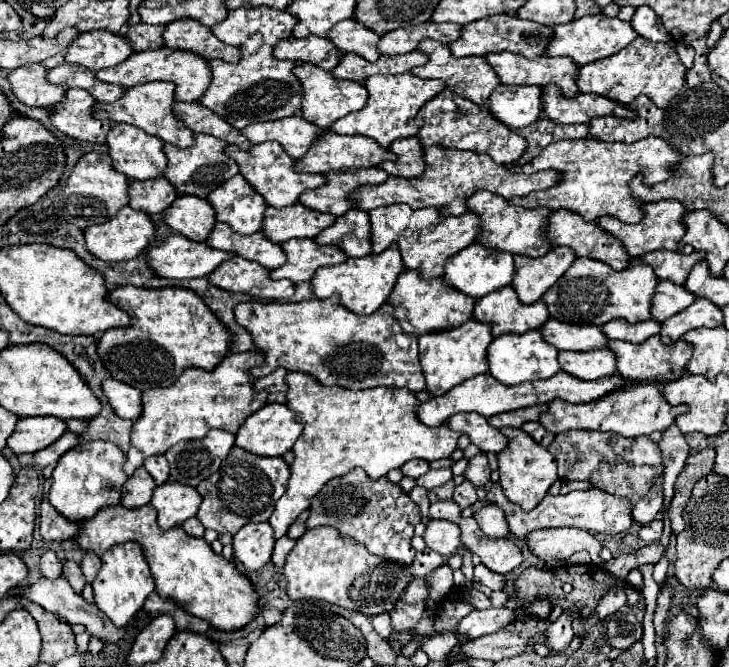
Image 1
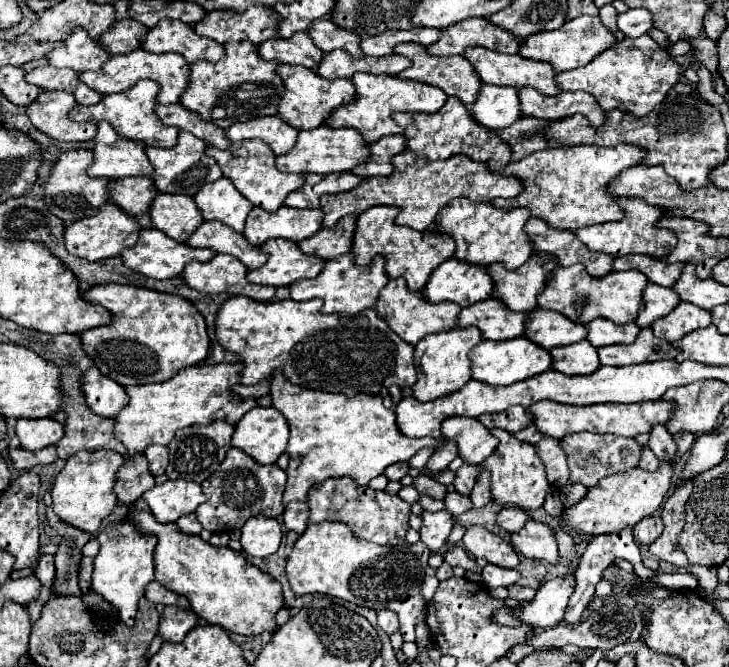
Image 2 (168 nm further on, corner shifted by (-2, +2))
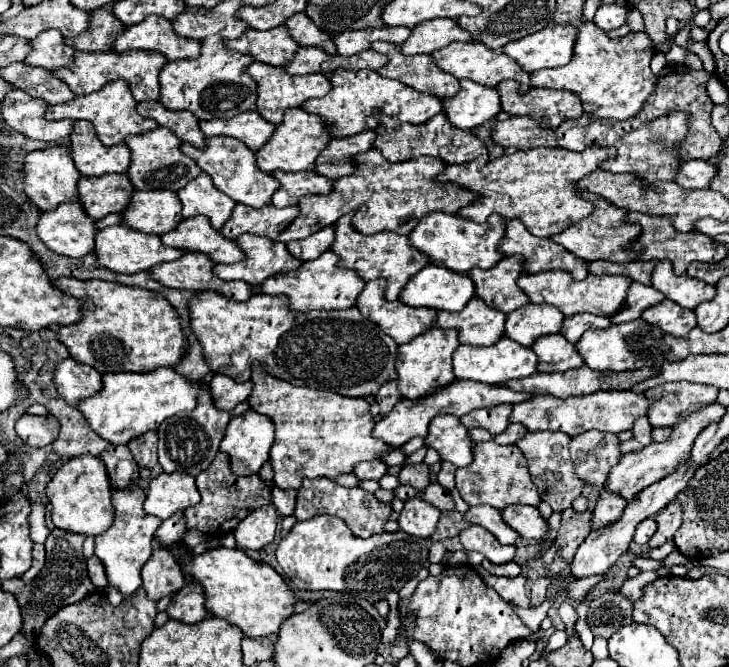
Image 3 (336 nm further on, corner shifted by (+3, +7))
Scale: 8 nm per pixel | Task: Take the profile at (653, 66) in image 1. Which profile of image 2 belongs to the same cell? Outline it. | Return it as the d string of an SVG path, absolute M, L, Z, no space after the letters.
M644 34L638 38L624 38L622 42L616 42L590 64L586 64L586 68L556 74L554 82L560 90L584 90L592 94L604 112L618 108L626 114L642 118L666 98L670 88L678 82L680 72L682 68L676 64L676 60L648 34Z

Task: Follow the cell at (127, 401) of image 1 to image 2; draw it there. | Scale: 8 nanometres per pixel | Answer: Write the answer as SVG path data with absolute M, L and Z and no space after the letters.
M88 368L80 378L80 388L90 410L98 416L114 418L128 404L128 396L120 384L102 376L98 368Z

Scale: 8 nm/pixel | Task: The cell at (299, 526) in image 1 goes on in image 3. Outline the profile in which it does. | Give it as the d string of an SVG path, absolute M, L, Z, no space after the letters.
M279 487L273 489L273 505L279 515L283 517L293 515L295 503L297 503L297 491L281 491Z

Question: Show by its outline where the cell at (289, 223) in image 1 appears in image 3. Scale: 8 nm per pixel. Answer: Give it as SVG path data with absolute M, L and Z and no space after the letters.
M237 205L229 221L221 229L221 233L229 239L237 239L237 235L243 235L243 233L265 235L265 237L277 239L277 235L285 231L285 227L289 227L293 219L297 219L299 211L301 209L297 205L283 207L283 209L273 207L273 205L265 205L263 209L251 209L245 205Z

